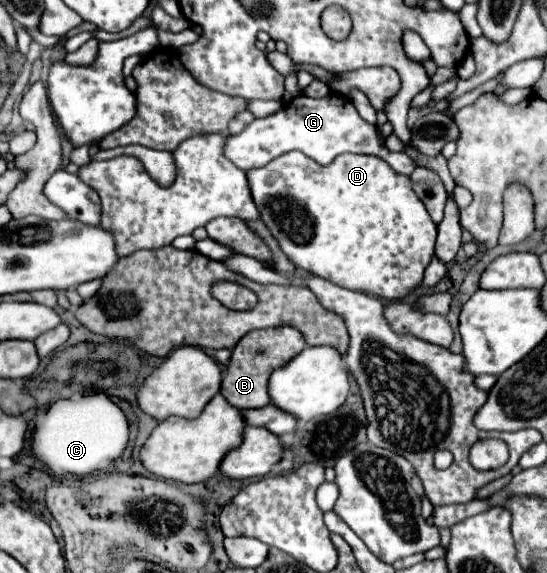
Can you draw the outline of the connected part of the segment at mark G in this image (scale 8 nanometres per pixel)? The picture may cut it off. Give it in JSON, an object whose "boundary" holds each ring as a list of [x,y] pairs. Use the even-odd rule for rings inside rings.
{"boundary":[[[329,94],[325,98],[309,98],[309,96],[297,96],[293,98],[283,110],[267,116],[267,118],[257,118],[253,120],[241,134],[229,136],[225,144],[225,156],[239,166],[241,170],[253,170],[261,168],[273,158],[299,150],[313,158],[317,164],[331,164],[339,154],[353,152],[353,154],[371,154],[371,156],[381,156],[395,172],[411,176],[415,170],[415,162],[403,154],[403,152],[391,152],[379,144],[377,130],[373,124],[365,122],[357,108],[351,104],[349,98],[339,96],[339,94]]]}

